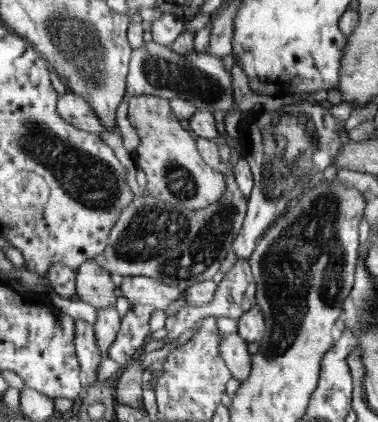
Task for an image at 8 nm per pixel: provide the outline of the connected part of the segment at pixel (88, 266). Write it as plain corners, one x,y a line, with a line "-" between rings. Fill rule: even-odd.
86,259
76,268
76,299
83,300
94,308
115,307
116,287
110,273
94,259

